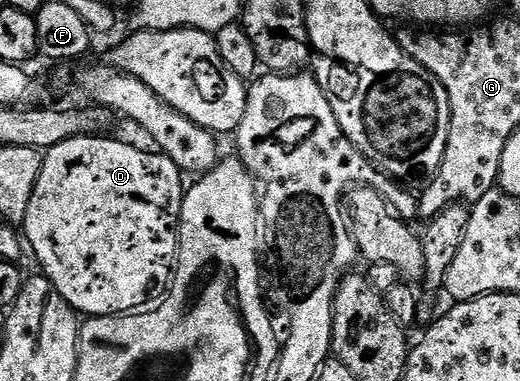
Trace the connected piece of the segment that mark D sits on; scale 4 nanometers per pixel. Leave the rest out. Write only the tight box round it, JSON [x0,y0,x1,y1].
[23,135,186,318]

